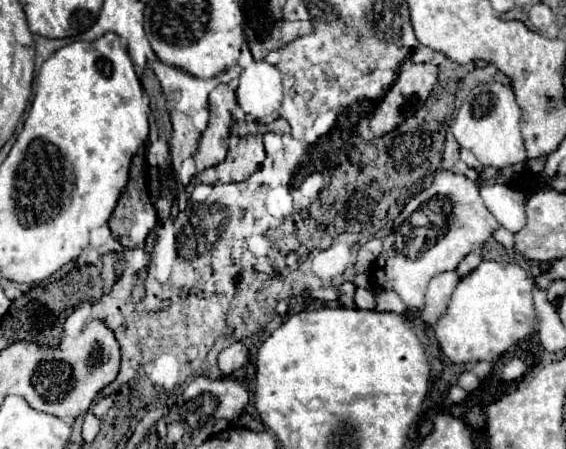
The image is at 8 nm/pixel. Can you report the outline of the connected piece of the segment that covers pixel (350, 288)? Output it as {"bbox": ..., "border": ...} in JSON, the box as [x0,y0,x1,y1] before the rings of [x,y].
{"bbox":[332,283,356,305],"border":[[[342,283],[339,286],[332,286],[338,293],[340,293],[340,305],[348,305],[348,303],[352,303],[354,301],[354,289],[356,289],[356,285],[354,283]]]}

